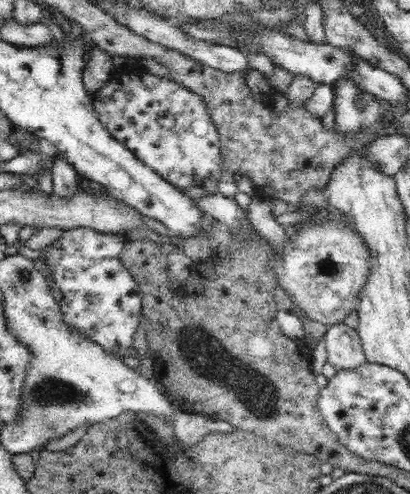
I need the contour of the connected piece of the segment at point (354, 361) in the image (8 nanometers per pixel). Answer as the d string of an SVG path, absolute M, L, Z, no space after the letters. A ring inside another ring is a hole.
M338 322L328 327L324 338L327 361L336 370L358 372L368 362L357 329L351 328L344 322Z

